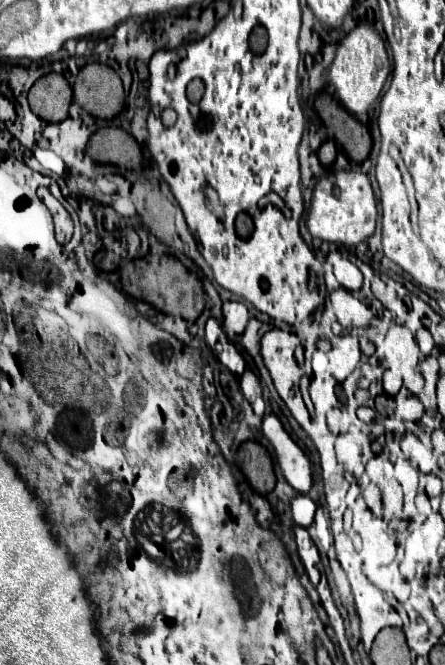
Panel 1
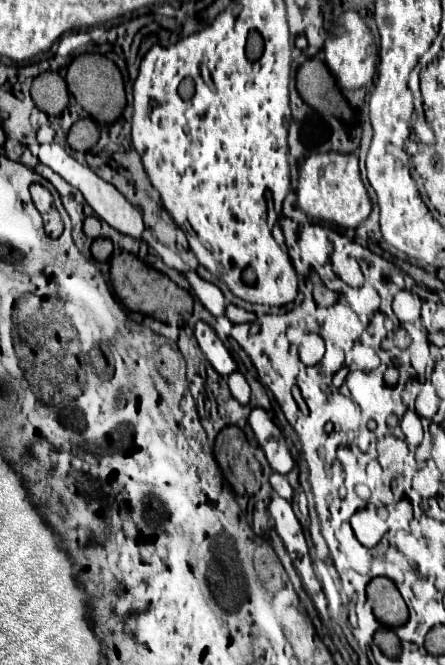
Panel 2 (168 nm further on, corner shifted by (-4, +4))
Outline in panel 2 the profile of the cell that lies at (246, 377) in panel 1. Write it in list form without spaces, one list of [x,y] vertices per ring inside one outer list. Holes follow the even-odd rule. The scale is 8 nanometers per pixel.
[[[238,371],[232,373],[232,377],[228,377],[228,385],[230,385],[234,399],[238,399],[242,405],[246,405],[250,401],[250,385],[242,373],[238,373]]]

